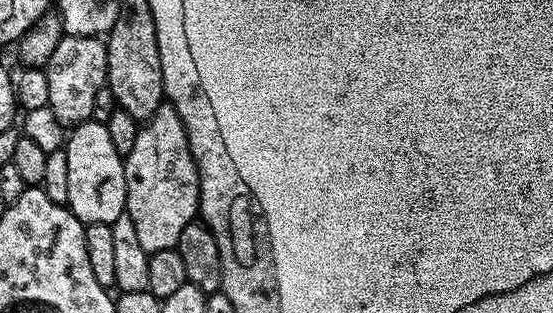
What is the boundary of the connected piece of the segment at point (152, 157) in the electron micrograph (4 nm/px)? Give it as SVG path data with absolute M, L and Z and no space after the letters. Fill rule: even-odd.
M169 101L163 102L150 119L139 126L136 141L132 141L132 153L124 157L124 181L124 213L132 217L141 247L150 255L177 248L184 225L195 222L200 215L200 177L180 113L176 113Z

